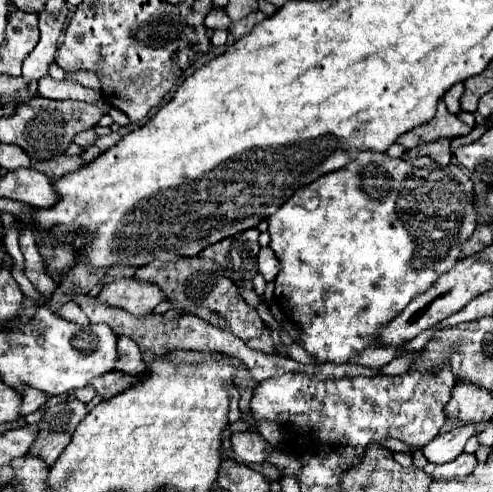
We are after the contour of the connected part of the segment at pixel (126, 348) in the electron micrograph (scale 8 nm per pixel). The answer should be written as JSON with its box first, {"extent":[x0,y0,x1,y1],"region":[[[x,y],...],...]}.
{"extent":[116,336,146,374],"region":[[[120,336],[118,338],[118,352],[120,352],[120,360],[116,362],[116,370],[120,372],[126,372],[126,374],[142,374],[146,364],[142,360],[142,354],[140,354],[140,348],[134,340],[128,340],[128,336]]]}

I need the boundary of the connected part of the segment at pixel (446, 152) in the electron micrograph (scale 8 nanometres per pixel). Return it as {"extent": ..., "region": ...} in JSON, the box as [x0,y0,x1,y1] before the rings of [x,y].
{"extent":[404,138,452,166],"region":[[[440,138],[440,140],[434,140],[434,142],[426,142],[426,144],[420,144],[412,150],[408,150],[404,156],[406,158],[418,158],[418,156],[430,156],[432,160],[436,160],[438,164],[446,166],[450,164],[450,158],[452,158],[452,152],[450,152],[450,138]]]}

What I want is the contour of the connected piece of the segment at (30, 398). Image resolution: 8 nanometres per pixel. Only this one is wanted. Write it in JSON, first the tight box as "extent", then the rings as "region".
{"extent":[20,388,50,416],"region":[[[24,388],[20,414],[26,416],[26,414],[30,414],[30,412],[36,412],[36,410],[40,410],[48,400],[50,400],[50,396],[44,396],[44,392],[36,392],[34,388]]]}

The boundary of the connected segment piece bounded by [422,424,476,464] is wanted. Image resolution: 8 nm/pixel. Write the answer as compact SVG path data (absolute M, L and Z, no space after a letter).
M462 424L462 426L456 426L452 428L450 432L446 434L438 434L436 440L432 440L430 444L426 444L422 448L424 456L430 460L430 462L436 462L436 464L444 464L444 462L450 462L454 460L458 454L464 452L464 444L468 442L470 436L476 434L476 426L474 424Z

